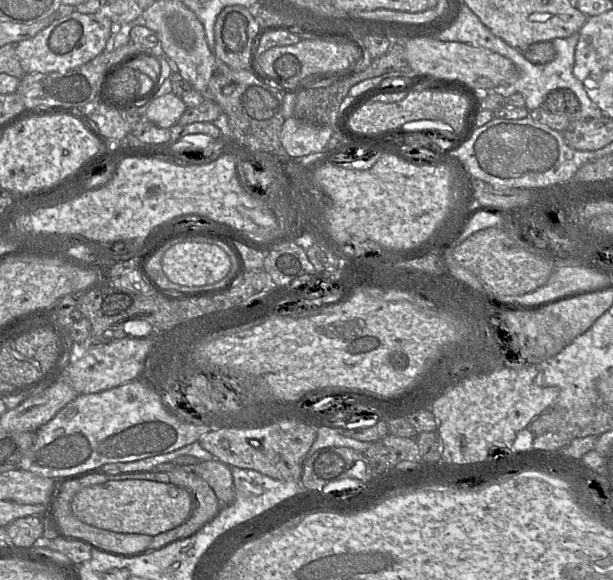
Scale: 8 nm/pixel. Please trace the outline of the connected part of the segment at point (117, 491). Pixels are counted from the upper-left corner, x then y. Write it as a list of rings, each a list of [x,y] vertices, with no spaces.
[[[142,479],[111,480],[78,491],[72,498],[71,510],[83,523],[100,529],[155,536],[188,519],[192,511],[192,496],[171,483]]]

